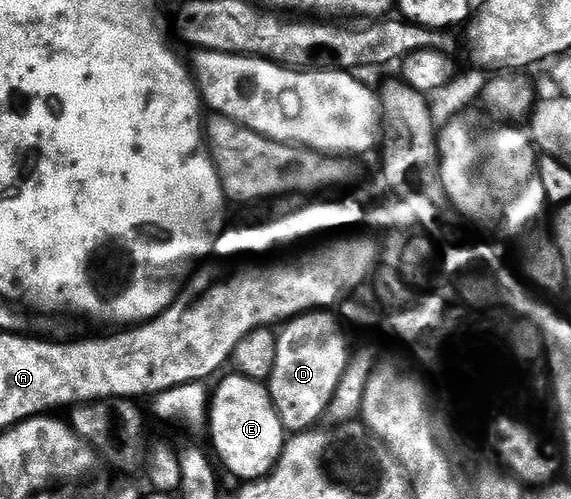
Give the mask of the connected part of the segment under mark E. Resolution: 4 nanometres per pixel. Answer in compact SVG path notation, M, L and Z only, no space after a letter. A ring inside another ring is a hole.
M239 375L231 376L211 394L206 429L209 434L212 432L212 445L216 448L215 456L218 461L220 456L219 464L224 464L234 476L241 477L241 482L247 483L257 481L259 477L264 477L275 469L284 450L286 431L282 427L282 419L278 419L278 411L270 399L267 384Z

